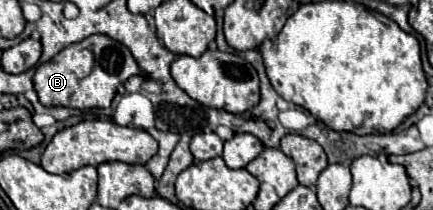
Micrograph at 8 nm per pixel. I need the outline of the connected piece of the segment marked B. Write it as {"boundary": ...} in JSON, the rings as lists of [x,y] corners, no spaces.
{"boundary":[[[91,35],[79,43],[65,47],[65,51],[57,53],[51,61],[39,65],[33,77],[33,85],[39,101],[45,107],[63,105],[75,109],[95,109],[109,107],[117,93],[117,87],[139,73],[141,69],[137,61],[123,43],[117,43],[107,35]]]}

